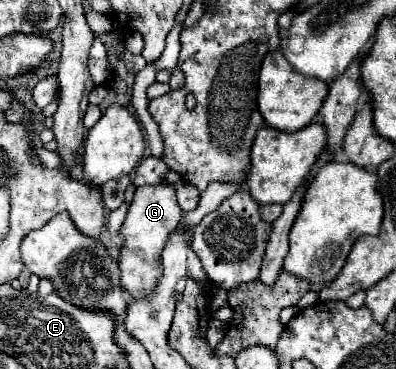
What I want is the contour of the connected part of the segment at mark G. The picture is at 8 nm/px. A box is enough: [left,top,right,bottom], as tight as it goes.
[118,185,182,295]

